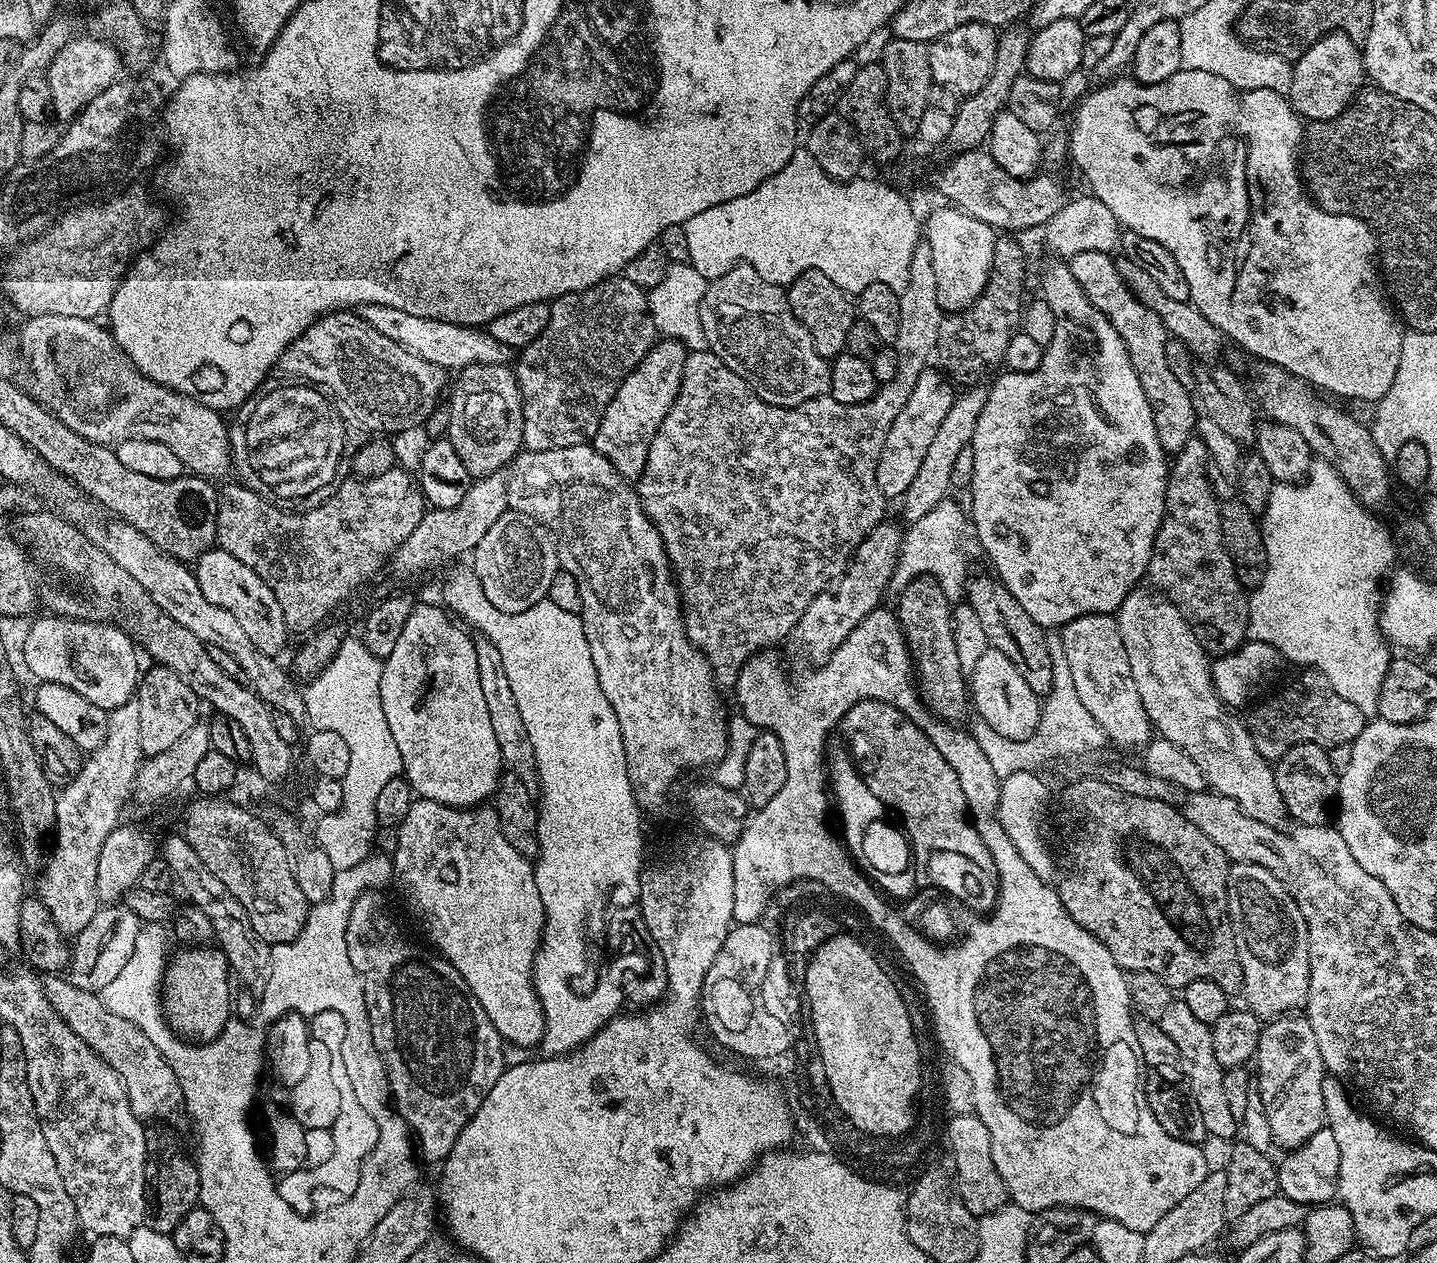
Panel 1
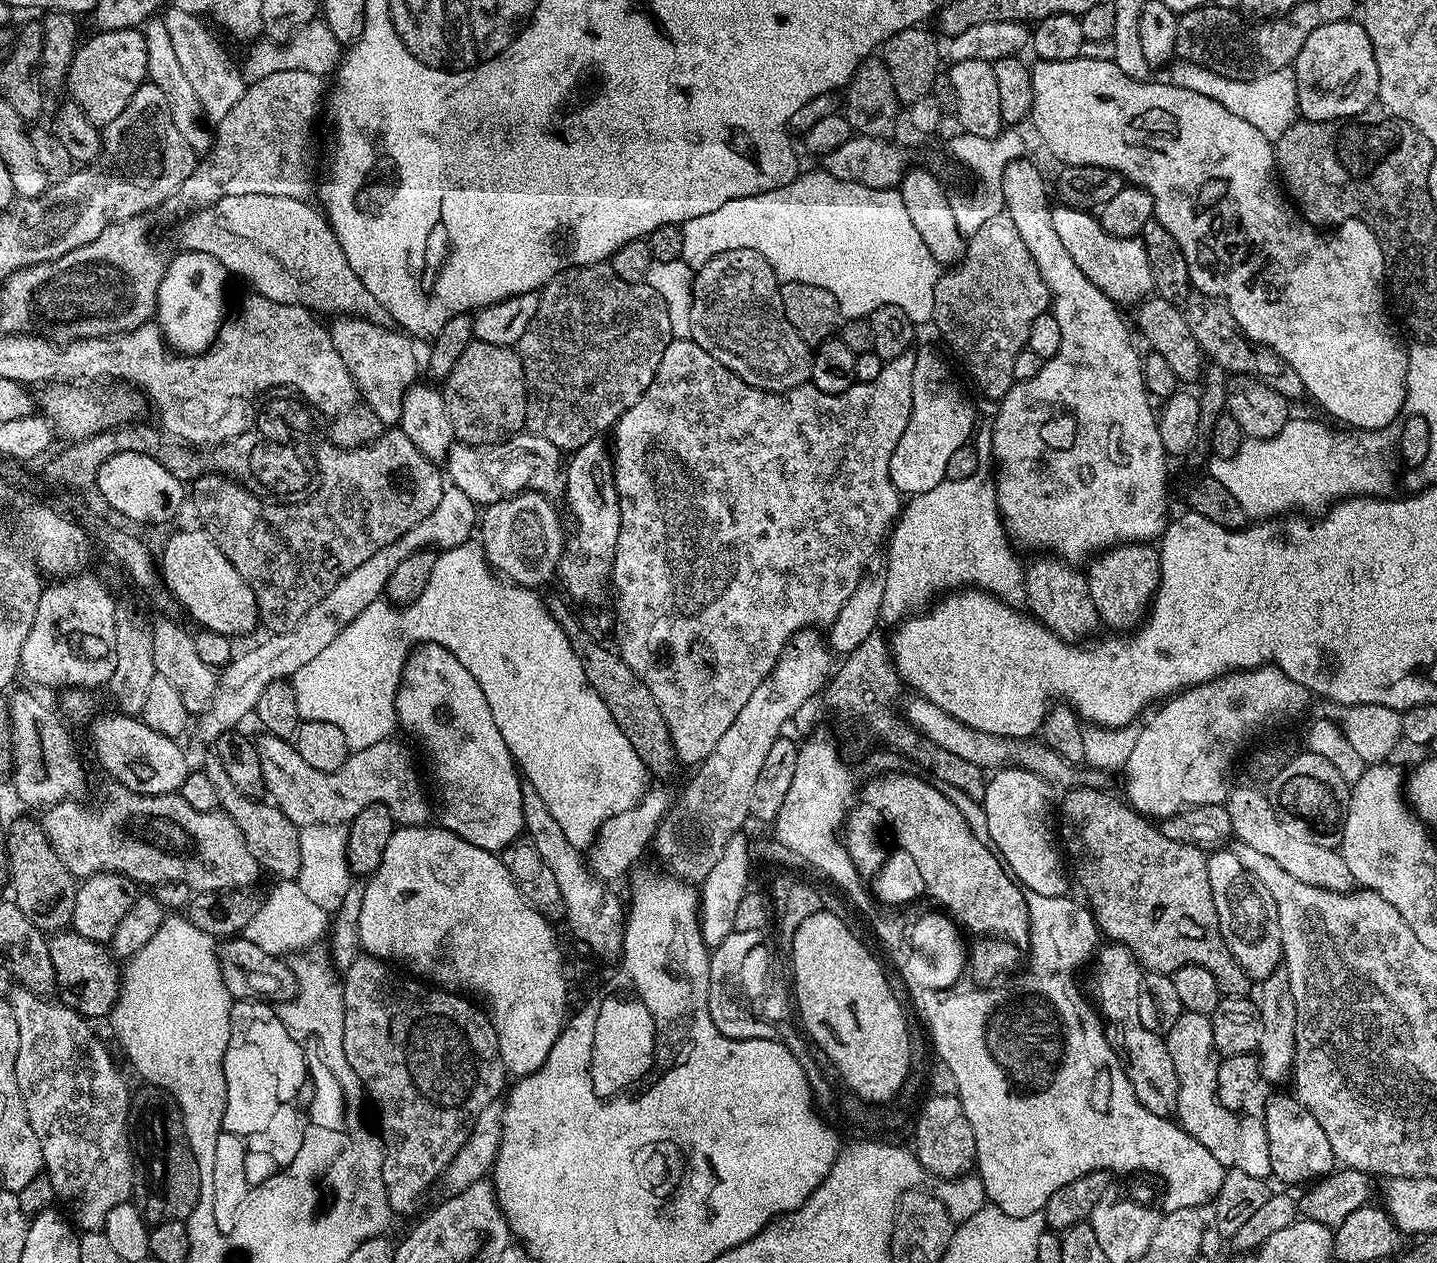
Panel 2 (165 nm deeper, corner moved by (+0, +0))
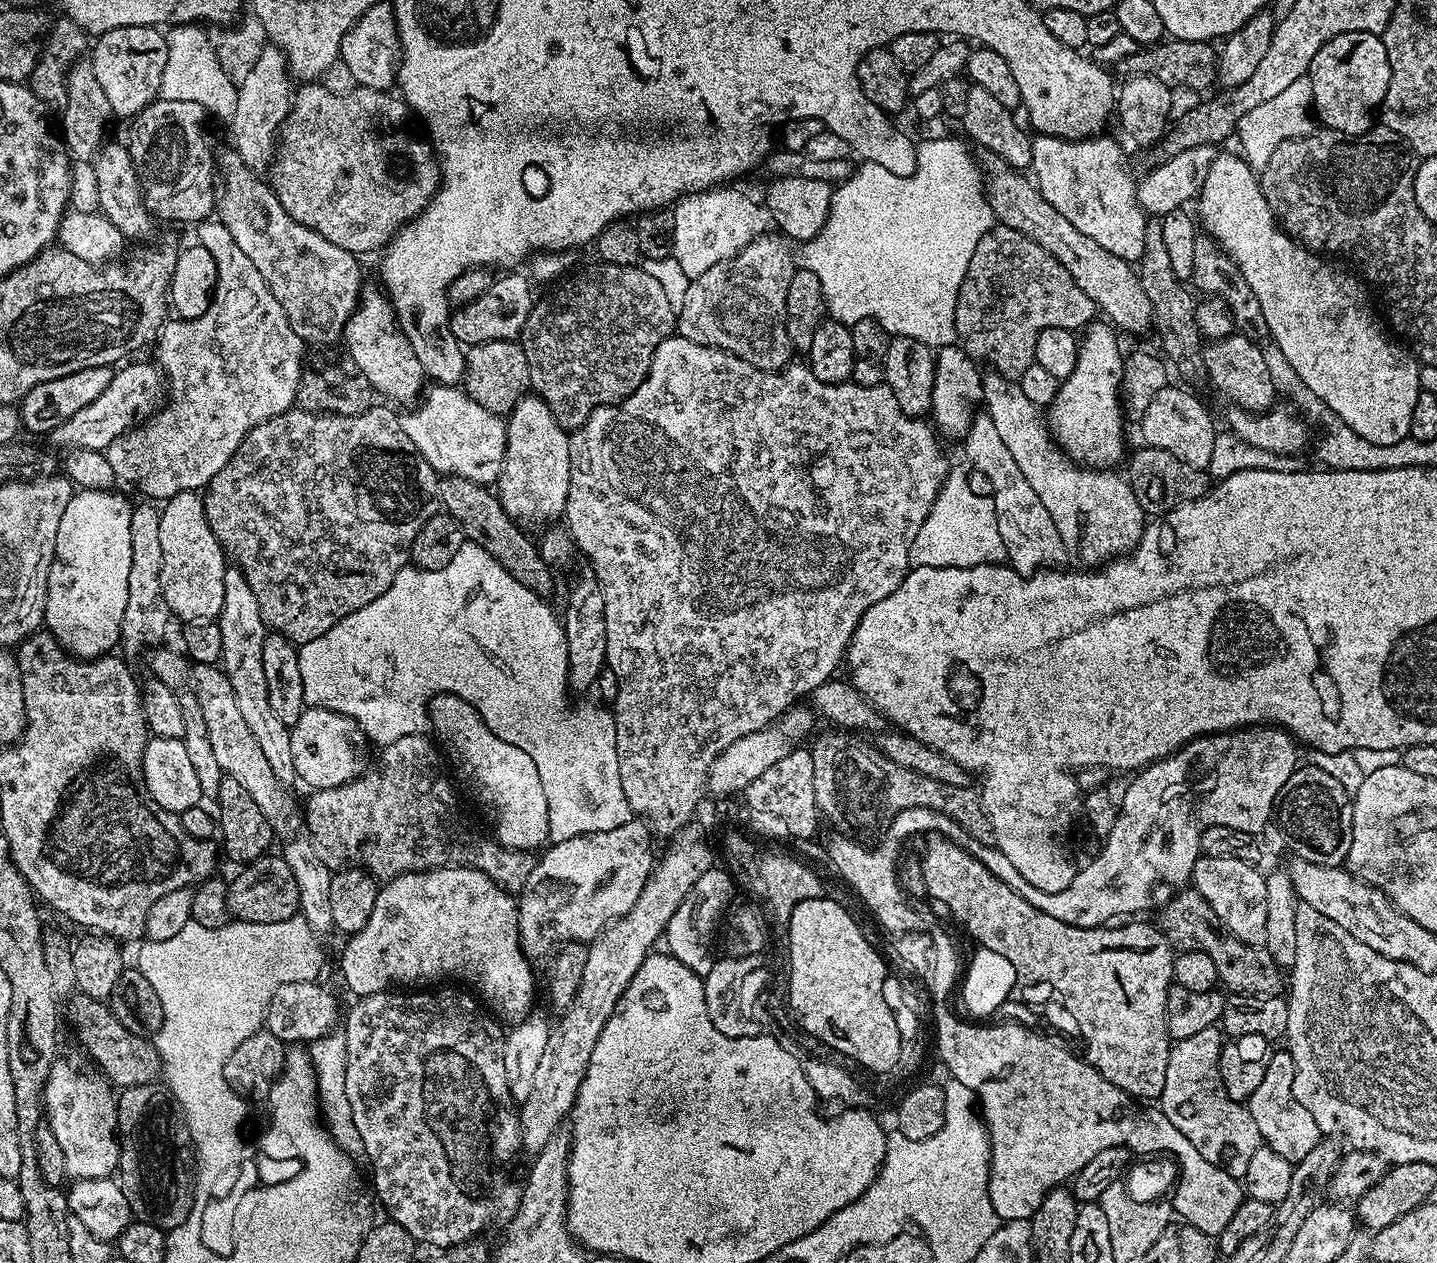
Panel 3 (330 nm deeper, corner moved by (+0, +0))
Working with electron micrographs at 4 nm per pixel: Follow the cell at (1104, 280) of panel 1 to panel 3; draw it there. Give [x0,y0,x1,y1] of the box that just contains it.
[1030,134,1149,262]

